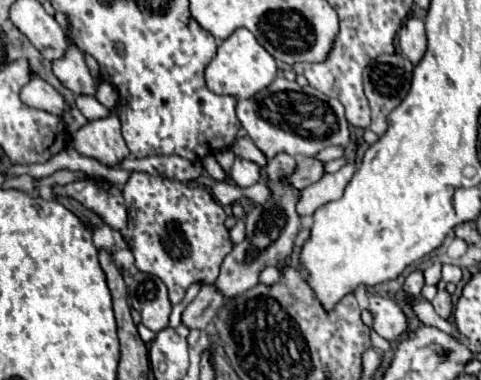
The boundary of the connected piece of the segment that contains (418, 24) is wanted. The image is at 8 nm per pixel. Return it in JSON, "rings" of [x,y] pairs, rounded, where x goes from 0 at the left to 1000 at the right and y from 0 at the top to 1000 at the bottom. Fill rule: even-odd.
{"rings":[[[852,45],[832,87],[827,87],[827,113],[836,139],[857,161],[857,171],[865,171],[886,134],[886,87],[881,87],[881,55]]]}

